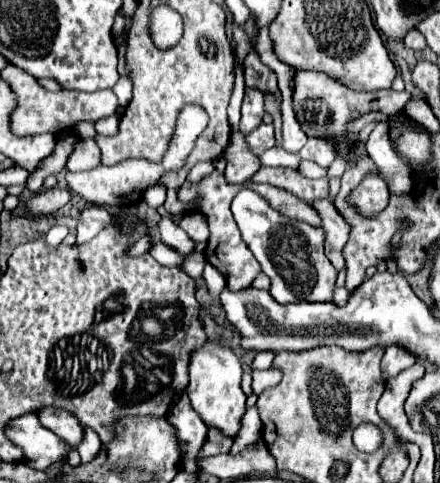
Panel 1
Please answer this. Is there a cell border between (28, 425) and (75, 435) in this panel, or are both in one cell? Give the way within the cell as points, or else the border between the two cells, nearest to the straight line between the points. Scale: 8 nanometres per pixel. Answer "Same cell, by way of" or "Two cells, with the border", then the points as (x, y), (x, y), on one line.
Two cells, with the border (37, 413), (41, 424), (51, 430), (51, 432), (54, 432), (70, 447)

